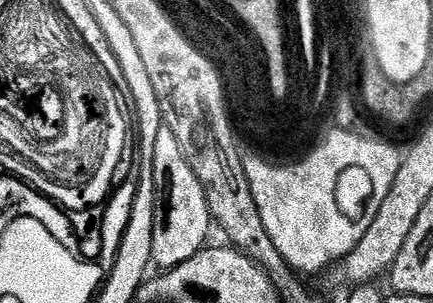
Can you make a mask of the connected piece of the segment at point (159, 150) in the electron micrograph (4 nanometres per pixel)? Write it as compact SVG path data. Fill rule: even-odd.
M163 125L156 133L156 145L152 153L152 177L154 178L154 224L152 225L153 266L169 269L188 261L196 252L207 246L212 231L210 211L206 207L204 189L192 173L192 165L180 149L176 133L168 125Z

